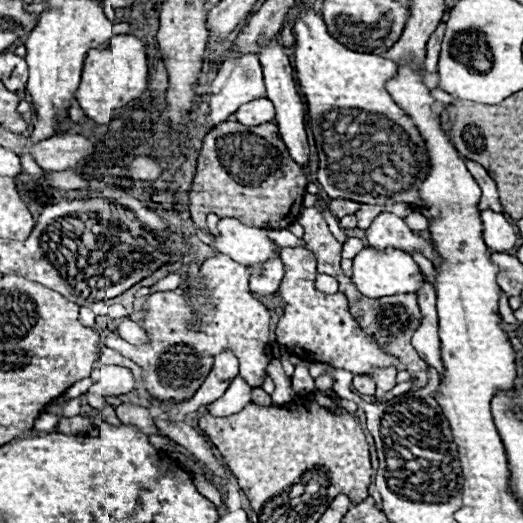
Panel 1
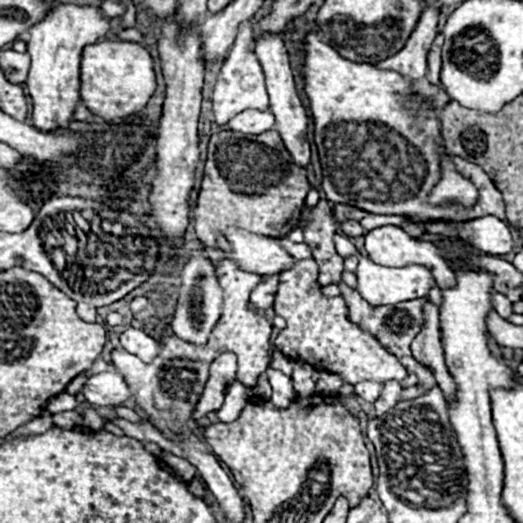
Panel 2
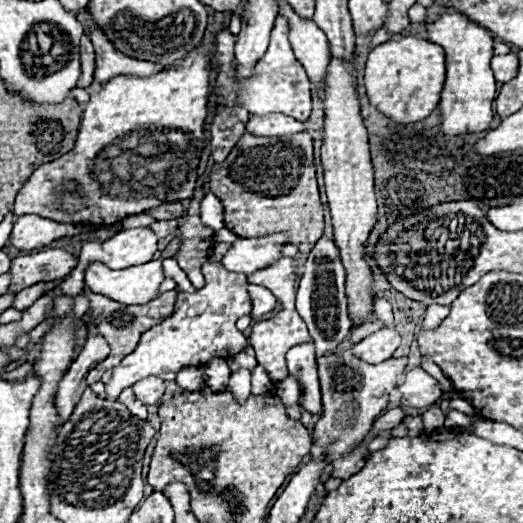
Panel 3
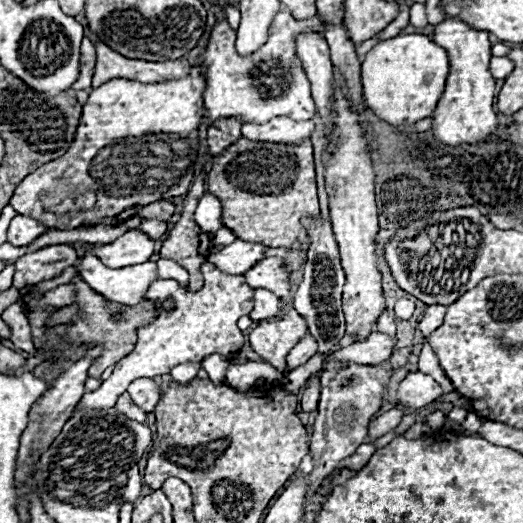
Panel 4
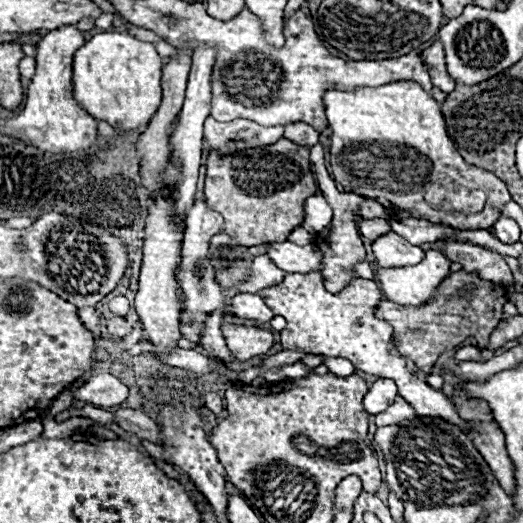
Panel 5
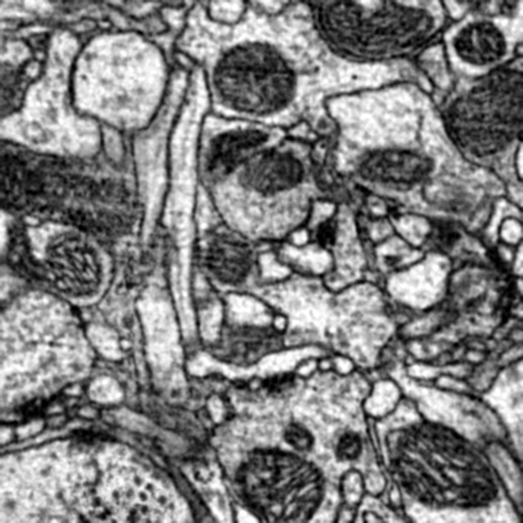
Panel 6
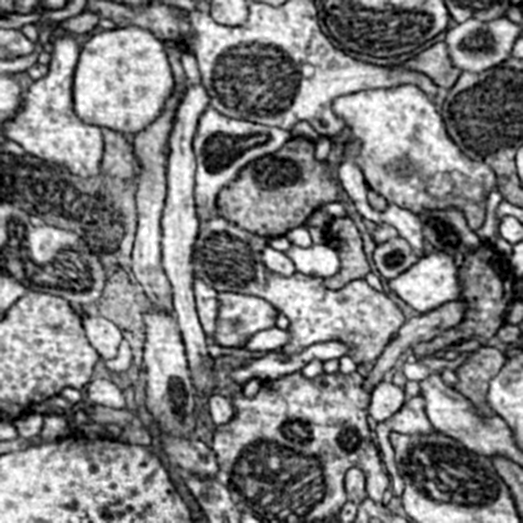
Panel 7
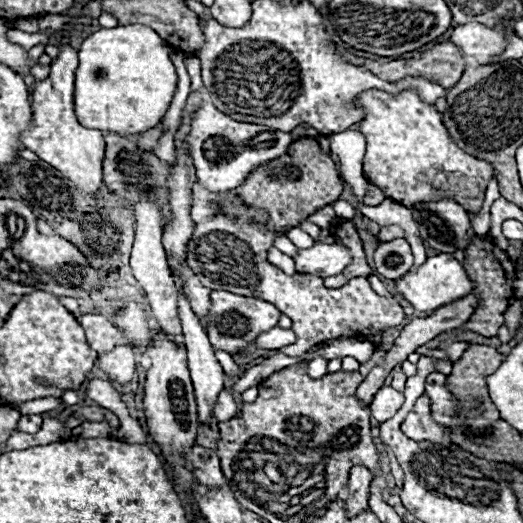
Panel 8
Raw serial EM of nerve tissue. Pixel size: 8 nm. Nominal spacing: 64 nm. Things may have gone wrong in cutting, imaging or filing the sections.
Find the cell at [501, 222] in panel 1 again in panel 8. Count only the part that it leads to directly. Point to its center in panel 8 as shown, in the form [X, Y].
[514, 231]

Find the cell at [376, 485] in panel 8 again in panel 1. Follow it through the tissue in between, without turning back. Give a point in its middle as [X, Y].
[269, 448]

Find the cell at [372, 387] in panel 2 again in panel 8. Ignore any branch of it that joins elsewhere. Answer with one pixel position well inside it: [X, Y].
[385, 405]

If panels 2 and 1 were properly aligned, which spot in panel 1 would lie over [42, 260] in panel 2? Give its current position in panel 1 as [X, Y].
[42, 268]

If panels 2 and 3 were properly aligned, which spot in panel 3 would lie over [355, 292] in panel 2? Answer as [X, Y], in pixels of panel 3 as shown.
[167, 292]

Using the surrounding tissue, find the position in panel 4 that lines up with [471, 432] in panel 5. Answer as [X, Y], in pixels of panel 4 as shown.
[51, 432]

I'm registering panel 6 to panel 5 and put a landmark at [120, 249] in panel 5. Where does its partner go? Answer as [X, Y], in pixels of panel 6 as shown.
[120, 249]

